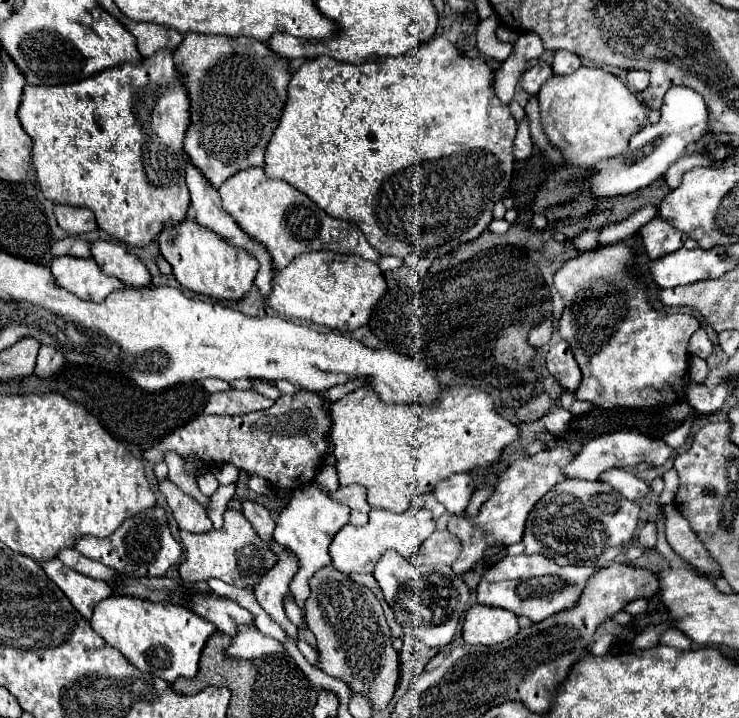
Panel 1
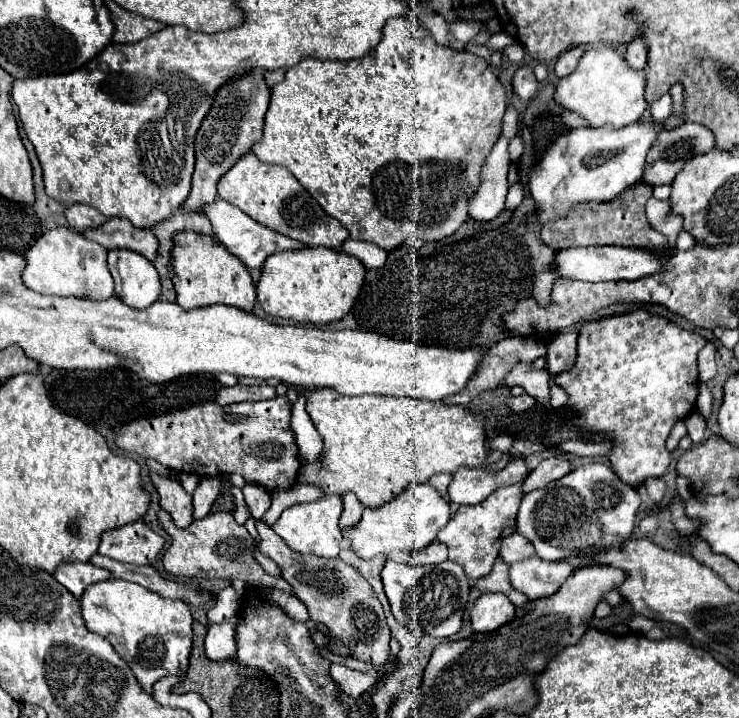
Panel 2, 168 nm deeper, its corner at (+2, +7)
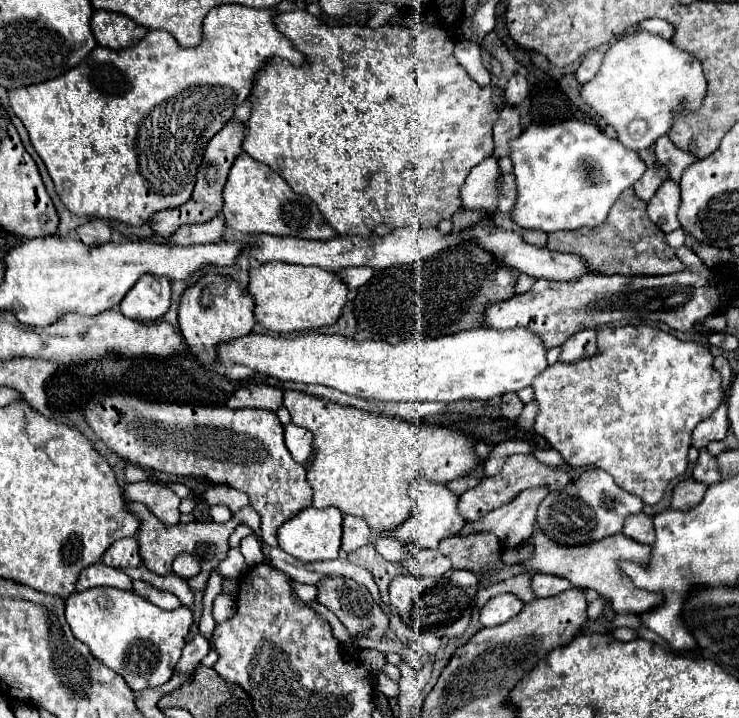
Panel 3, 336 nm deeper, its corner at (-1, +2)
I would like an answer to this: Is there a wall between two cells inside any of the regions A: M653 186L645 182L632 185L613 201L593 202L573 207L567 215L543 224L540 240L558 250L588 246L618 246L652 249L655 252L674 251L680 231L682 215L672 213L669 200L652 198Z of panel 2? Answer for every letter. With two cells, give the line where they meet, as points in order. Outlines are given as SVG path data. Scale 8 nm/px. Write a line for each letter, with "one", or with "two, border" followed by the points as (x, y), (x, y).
A: two, border (651, 198), (644, 206), (645, 218), (673, 247)

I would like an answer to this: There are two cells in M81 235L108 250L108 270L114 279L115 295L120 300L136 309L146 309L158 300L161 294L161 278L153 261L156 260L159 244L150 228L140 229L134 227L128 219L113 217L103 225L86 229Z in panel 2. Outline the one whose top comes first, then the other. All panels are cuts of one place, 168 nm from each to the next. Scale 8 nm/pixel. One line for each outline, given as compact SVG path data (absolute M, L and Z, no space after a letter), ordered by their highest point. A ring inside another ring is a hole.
M113 217L106 220L103 225L86 229L81 235L90 241L94 241L104 249L126 249L136 251L148 261L156 260L158 252L158 240L150 228L140 229L134 227L128 219Z
M111 249L108 250L107 264L114 279L115 295L126 305L146 309L160 297L158 270L143 255L126 249Z

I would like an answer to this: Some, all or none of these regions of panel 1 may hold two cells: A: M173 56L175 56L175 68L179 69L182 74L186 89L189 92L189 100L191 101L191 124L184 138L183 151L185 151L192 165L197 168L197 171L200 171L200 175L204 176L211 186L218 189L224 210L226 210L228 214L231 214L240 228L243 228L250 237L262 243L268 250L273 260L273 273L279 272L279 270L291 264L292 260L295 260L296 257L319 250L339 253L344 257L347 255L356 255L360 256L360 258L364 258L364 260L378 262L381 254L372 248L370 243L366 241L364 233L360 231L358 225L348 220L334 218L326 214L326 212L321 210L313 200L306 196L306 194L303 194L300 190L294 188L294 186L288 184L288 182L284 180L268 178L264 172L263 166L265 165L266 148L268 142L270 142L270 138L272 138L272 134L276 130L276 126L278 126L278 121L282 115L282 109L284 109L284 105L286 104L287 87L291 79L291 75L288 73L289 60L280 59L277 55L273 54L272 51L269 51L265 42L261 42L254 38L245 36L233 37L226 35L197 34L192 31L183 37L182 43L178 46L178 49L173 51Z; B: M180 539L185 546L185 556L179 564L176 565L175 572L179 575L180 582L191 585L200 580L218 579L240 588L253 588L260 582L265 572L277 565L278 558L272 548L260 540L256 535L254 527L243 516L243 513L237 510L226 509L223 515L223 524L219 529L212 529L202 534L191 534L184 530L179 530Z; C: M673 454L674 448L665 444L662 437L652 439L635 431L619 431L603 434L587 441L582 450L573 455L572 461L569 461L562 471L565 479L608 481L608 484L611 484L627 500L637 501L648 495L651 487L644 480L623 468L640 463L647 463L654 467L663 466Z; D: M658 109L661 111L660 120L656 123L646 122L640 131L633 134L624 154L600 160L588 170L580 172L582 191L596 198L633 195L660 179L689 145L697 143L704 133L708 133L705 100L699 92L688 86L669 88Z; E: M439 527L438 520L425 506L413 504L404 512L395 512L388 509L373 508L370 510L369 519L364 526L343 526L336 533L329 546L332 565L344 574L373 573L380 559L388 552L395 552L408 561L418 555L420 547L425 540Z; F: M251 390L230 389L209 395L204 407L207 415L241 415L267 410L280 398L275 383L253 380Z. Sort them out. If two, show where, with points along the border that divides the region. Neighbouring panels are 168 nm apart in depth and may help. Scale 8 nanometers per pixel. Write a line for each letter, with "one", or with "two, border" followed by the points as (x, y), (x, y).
A: two, border (262, 167), (253, 166), (237, 171), (219, 189)
B: one
C: two, border (622, 468), (609, 467), (596, 478)
D: one
E: one
F: two, border (252, 389), (263, 395), (274, 401)

